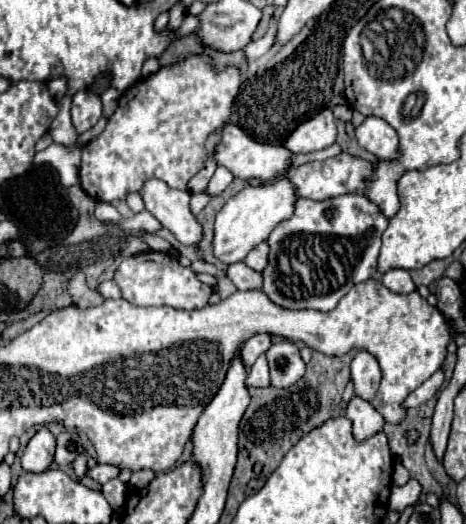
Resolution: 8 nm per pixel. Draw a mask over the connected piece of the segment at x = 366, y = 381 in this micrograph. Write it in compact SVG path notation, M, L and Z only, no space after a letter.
M360 350L352 360L354 396L370 402L378 392L380 378L382 378L382 372L378 366L378 360L368 350Z

